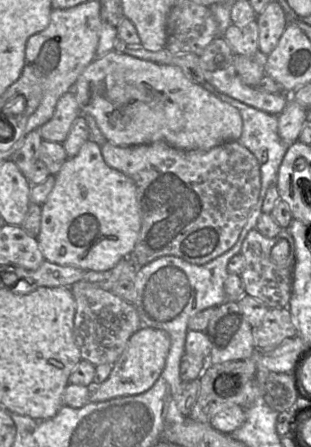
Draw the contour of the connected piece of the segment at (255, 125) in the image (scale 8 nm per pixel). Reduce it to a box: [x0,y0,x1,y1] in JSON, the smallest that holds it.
[203,82,288,200]

